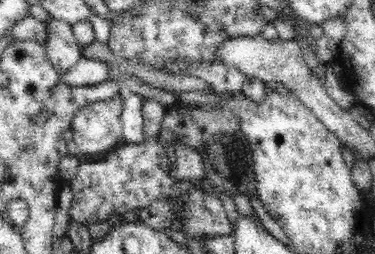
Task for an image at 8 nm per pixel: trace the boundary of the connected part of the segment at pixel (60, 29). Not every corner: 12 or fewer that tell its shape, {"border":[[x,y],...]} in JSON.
{"border":[[51,16],[46,56],[57,72],[80,60],[72,25]]}

